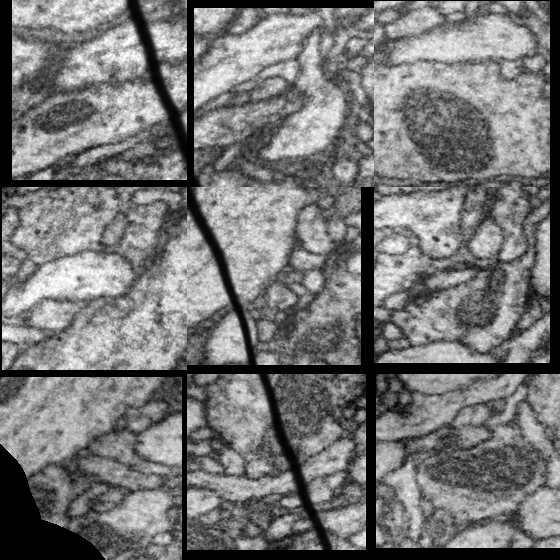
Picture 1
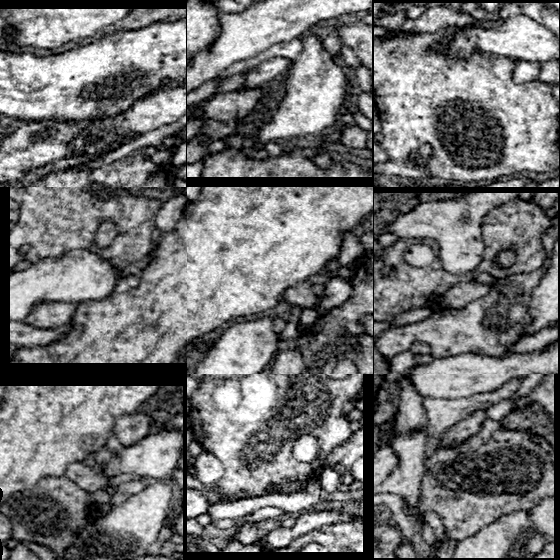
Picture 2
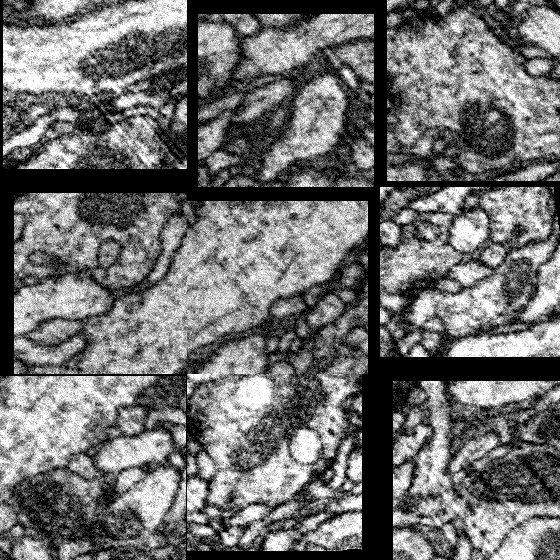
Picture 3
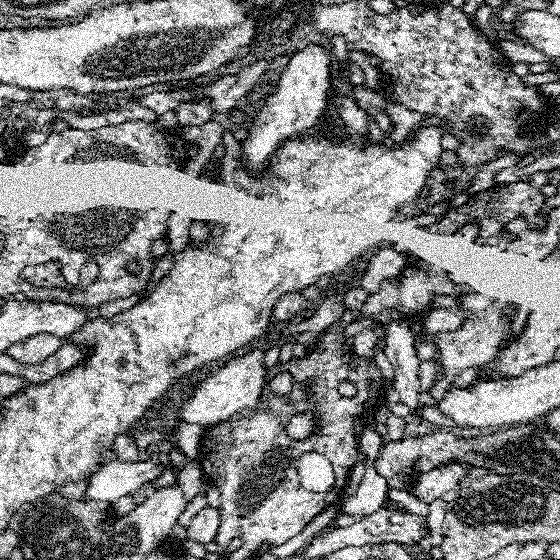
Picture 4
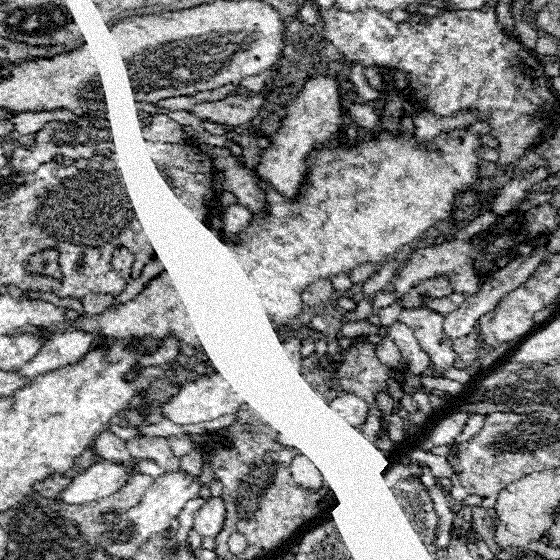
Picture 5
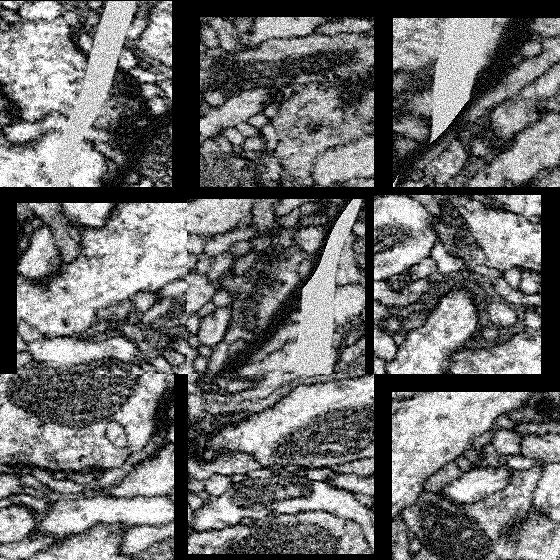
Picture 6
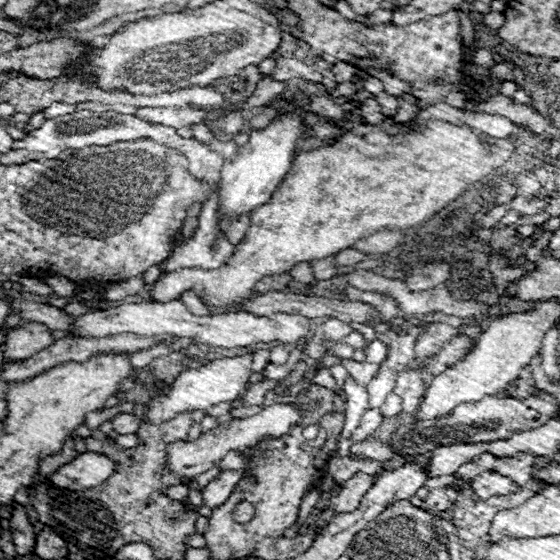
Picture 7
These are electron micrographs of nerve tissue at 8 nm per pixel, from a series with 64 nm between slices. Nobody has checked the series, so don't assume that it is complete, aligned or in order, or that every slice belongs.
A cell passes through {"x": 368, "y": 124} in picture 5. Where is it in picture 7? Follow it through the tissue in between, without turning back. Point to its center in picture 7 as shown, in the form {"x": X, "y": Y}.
{"x": 321, "y": 105}

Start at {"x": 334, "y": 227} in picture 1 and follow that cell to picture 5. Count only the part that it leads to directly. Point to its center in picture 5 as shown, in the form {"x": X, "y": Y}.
{"x": 456, "y": 259}

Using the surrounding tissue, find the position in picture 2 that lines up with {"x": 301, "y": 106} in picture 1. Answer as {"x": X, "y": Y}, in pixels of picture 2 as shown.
{"x": 306, "y": 84}

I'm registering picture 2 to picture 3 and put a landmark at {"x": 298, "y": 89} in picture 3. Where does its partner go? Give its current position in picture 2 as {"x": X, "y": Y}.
{"x": 285, "y": 66}

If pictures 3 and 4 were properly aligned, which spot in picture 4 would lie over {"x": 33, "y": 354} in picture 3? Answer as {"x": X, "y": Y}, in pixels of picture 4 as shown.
{"x": 17, "y": 371}

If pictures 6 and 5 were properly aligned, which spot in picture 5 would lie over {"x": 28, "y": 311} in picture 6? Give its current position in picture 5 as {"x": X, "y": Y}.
{"x": 173, "y": 314}

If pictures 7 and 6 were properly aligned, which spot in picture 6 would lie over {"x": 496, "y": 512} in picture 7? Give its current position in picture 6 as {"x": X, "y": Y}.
{"x": 324, "y": 151}

